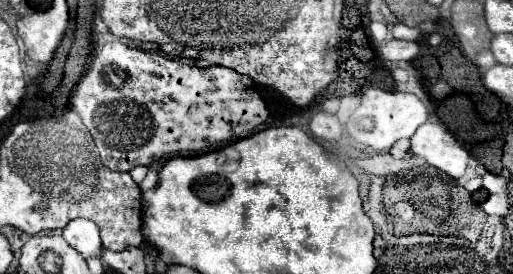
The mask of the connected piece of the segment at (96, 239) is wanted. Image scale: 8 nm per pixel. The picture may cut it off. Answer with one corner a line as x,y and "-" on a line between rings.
76,218
76,220
68,222
62,236
84,258
102,254
102,240
100,240
100,234
98,234
98,226
94,222
90,222
90,220

